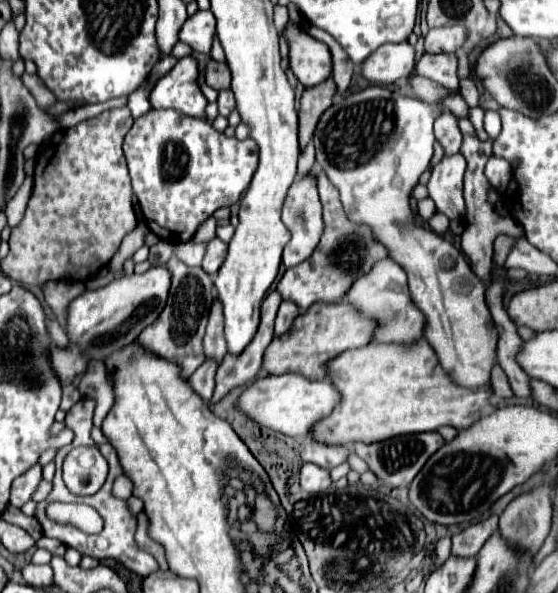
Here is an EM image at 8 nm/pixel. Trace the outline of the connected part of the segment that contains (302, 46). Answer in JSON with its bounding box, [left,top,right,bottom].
[285,28,333,86]

